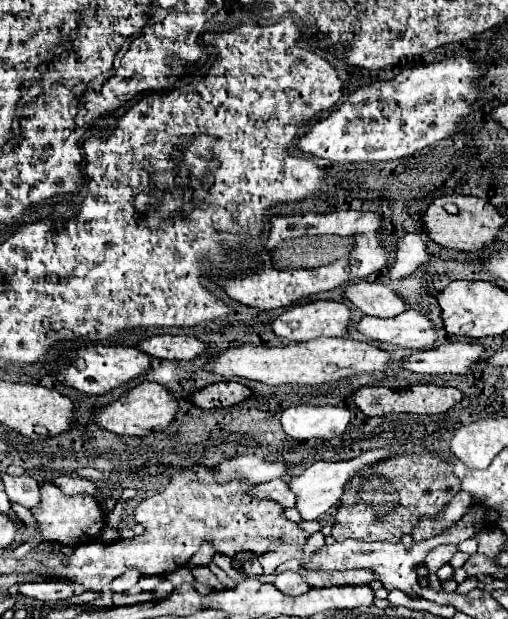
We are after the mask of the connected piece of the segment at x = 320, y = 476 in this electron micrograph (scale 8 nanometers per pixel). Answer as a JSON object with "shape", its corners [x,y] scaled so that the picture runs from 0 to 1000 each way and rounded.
{"shape":[[[764,724],[764,727],[728,727],[728,730],[717,730],[713,737],[705,740],[693,740],[693,743],[681,743],[681,746],[618,746],[610,756],[598,759],[598,766],[591,766],[587,772],[575,772],[567,779],[567,785],[583,795],[583,821],[591,827],[591,834],[598,840],[622,840],[630,837],[638,827],[646,827],[654,817],[661,817],[681,792],[681,782],[709,769],[709,759],[717,759],[720,753],[736,753],[760,740],[772,740],[780,737],[783,727],[780,724]]]}

